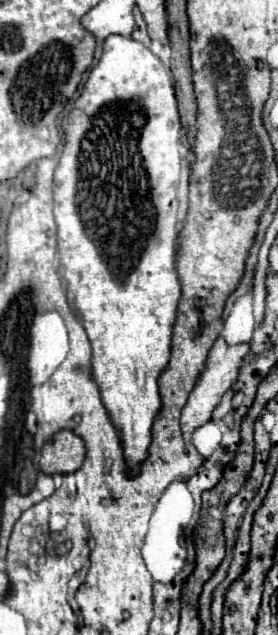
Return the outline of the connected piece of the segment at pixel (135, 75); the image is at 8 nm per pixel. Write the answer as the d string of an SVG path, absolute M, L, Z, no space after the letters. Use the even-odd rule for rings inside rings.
M112 34L104 40L104 50L98 60L98 64L90 70L88 80L82 88L80 98L74 102L72 110L62 120L64 130L64 150L58 160L56 172L54 172L54 218L58 226L58 258L60 258L60 274L66 278L66 294L68 304L74 310L74 316L80 316L80 322L90 338L92 344L92 374L94 380L100 386L102 402L114 422L114 426L120 430L124 456L128 466L136 472L140 462L146 458L148 446L150 446L150 430L152 422L162 406L160 392L158 392L158 376L168 364L170 358L170 338L172 338L172 326L176 320L176 306L180 300L180 282L176 274L176 222L178 222L178 184L180 184L180 148L178 148L178 136L180 136L180 116L176 106L174 88L170 84L170 74L166 72L164 64L158 56L154 56L142 42L136 42L134 38Z

